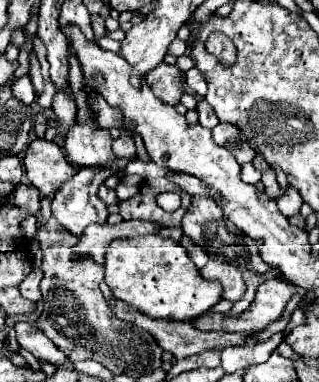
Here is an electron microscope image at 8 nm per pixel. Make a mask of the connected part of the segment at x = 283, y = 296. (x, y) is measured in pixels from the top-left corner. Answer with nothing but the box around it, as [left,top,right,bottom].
[191,279,295,333]

